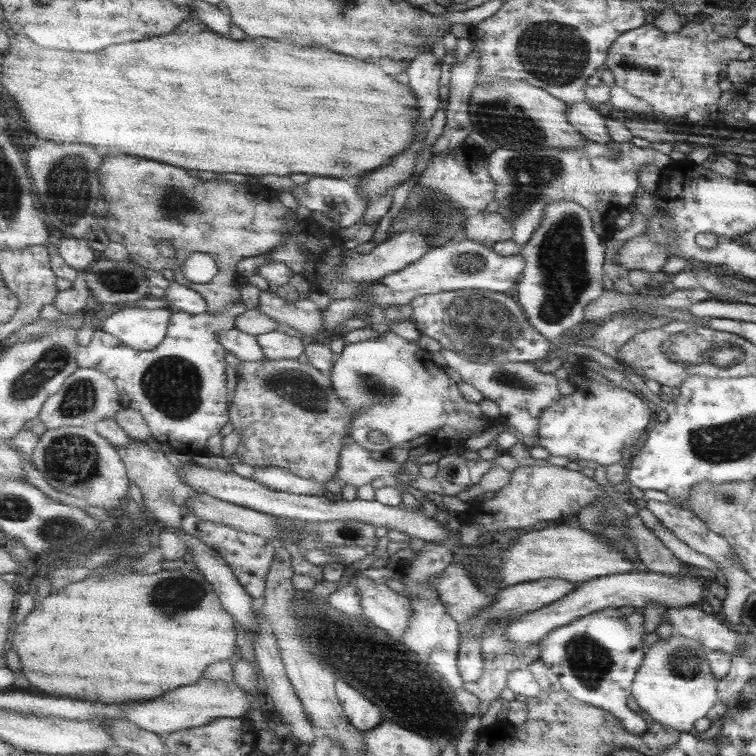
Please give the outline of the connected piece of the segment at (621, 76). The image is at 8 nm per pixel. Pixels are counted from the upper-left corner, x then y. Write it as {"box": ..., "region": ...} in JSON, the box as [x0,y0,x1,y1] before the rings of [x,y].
{"box":[607,4,753,118],"region":[[[741,4],[727,6],[703,22],[683,24],[679,32],[661,32],[653,24],[645,24],[633,32],[625,32],[609,50],[607,66],[615,76],[615,84],[627,88],[637,98],[651,102],[655,118],[687,116],[695,108],[707,108],[721,100],[721,80],[727,80],[733,60],[751,60],[753,48],[737,40],[737,30],[745,24]]]}

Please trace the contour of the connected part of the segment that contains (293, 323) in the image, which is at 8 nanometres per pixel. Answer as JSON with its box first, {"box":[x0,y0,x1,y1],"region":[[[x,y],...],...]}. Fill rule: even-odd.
{"box":[255,290,325,334],"region":[[[265,290],[259,294],[259,302],[255,306],[261,314],[271,316],[281,326],[289,326],[299,330],[301,334],[317,334],[325,330],[323,310],[313,300],[285,300],[275,290]]]}

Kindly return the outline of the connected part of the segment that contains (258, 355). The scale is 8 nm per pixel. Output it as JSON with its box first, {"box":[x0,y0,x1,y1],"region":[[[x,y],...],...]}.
{"box":[219,328,265,362],"region":[[[233,328],[233,330],[223,330],[219,334],[219,340],[231,354],[241,358],[243,362],[265,360],[265,352],[263,352],[257,336],[251,336],[247,332],[241,332],[241,330]]]}

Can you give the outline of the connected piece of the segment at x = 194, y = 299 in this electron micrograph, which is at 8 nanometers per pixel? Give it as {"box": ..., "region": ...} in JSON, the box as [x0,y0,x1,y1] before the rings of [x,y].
{"box":[163,282,209,314],"region":[[[171,282],[171,286],[165,288],[163,300],[167,302],[167,308],[177,310],[177,312],[189,312],[189,314],[209,312],[209,302],[205,300],[201,290],[193,290],[177,282]]]}

